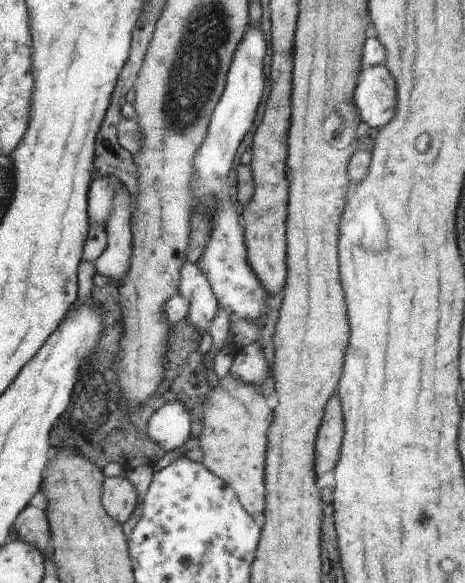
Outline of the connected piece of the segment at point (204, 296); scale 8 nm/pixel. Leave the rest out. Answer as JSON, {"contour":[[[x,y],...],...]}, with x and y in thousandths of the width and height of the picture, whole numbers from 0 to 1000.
{"contour":[[[398,449],[387,465],[387,484],[381,496],[387,504],[404,513],[404,552],[422,564],[428,588],[458,544],[471,533],[469,516],[456,501],[452,485],[441,479],[424,453]]]}

